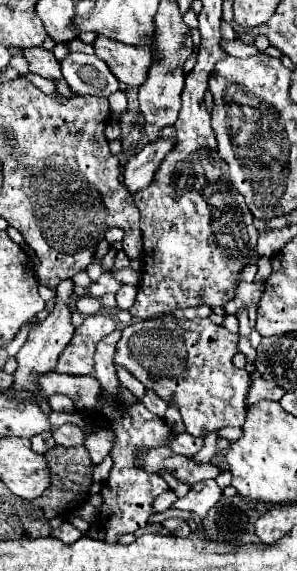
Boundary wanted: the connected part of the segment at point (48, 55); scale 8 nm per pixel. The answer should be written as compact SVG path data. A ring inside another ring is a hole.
M30 48L30 50L22 50L22 56L28 62L30 72L40 74L44 78L56 80L62 78L60 74L60 62L54 58L52 52L48 52L46 48Z

